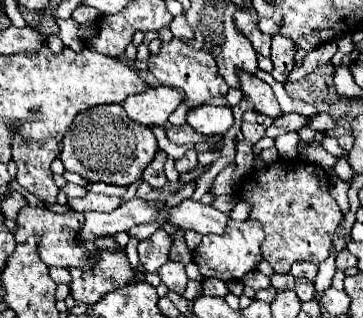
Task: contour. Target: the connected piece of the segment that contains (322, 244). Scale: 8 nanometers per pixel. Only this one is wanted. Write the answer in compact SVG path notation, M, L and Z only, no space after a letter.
M278 159L264 169L254 169L234 191L234 197L240 201L250 203L250 215L248 219L256 219L264 227L264 241L260 243L262 257L272 265L276 273L288 273L290 265L296 261L310 261L310 263L322 263L332 247L332 235L342 219L342 211L338 203L330 197L330 177L322 167L316 167L308 161L300 159Z

